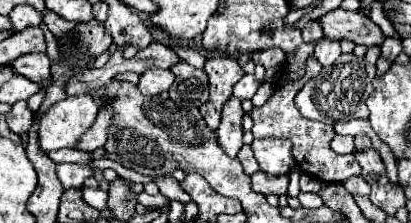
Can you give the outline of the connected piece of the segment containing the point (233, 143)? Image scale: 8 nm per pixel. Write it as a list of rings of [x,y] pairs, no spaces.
[[[230,98],[228,104],[222,108],[222,122],[216,130],[218,144],[230,158],[236,158],[238,150],[242,148],[242,134],[244,134],[242,116],[244,116],[244,110],[240,106],[240,100]]]

